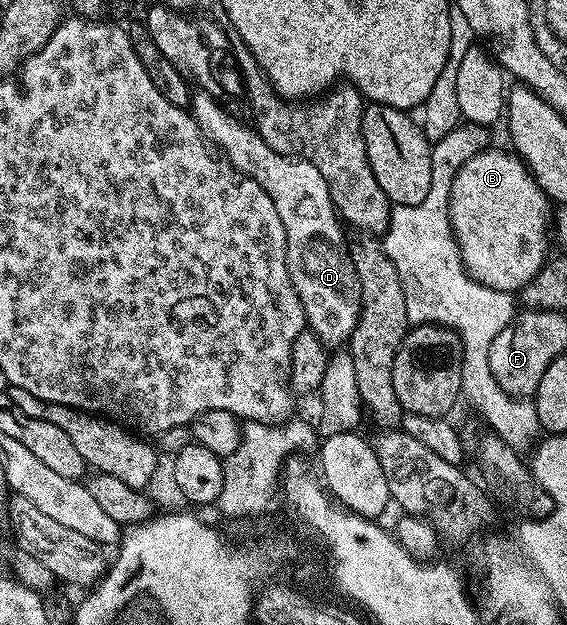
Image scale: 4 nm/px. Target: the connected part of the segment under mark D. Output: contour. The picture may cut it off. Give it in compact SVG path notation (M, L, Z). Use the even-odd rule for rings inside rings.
M195 92L189 108L196 127L200 127L203 139L229 161L236 172L252 178L268 191L268 199L276 203L280 223L284 223L288 275L304 307L309 332L316 334L328 347L345 346L362 310L362 292L352 267L348 237L342 234L343 226L324 175L320 175L305 157L285 157L272 151L257 129L247 122L246 126L237 121L222 105L225 104L217 97Z

